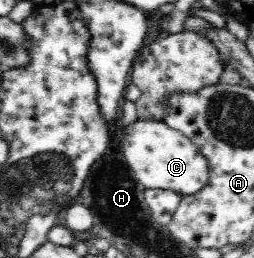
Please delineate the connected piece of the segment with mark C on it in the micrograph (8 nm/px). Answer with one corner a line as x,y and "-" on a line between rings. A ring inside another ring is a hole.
138,117
135,123
122,127
121,148
126,163
145,189
172,189
193,195
203,189
208,181
208,160
188,137
172,129
165,121

